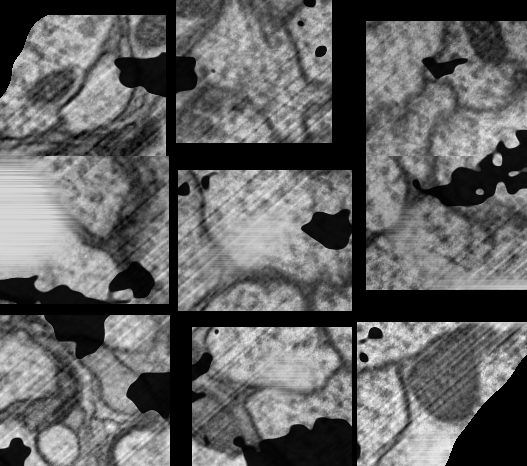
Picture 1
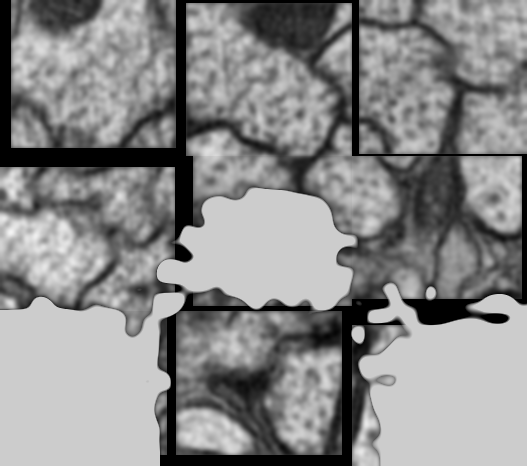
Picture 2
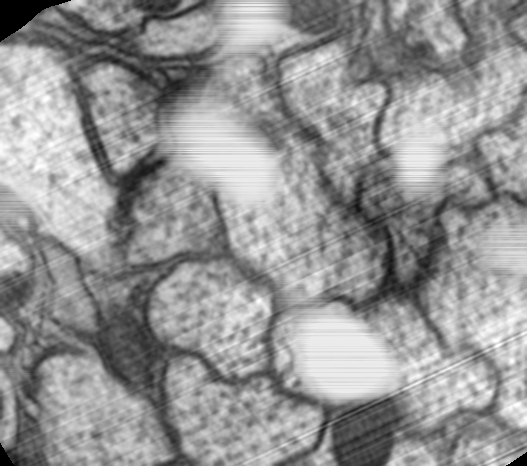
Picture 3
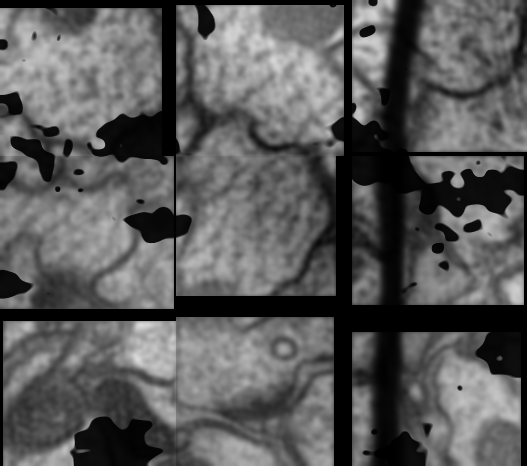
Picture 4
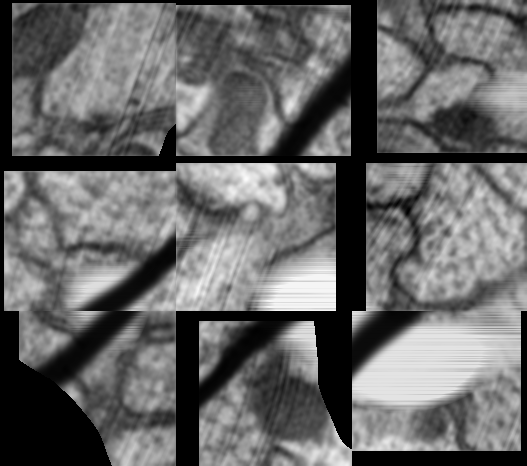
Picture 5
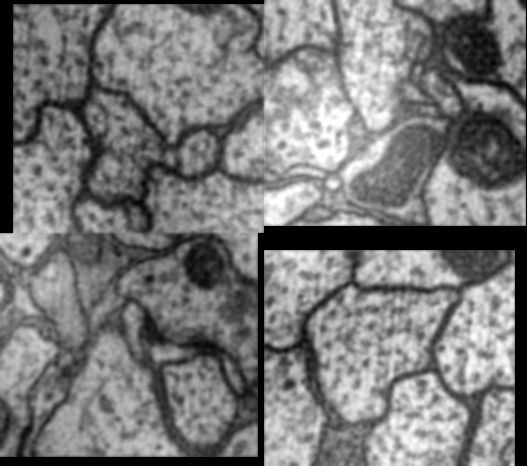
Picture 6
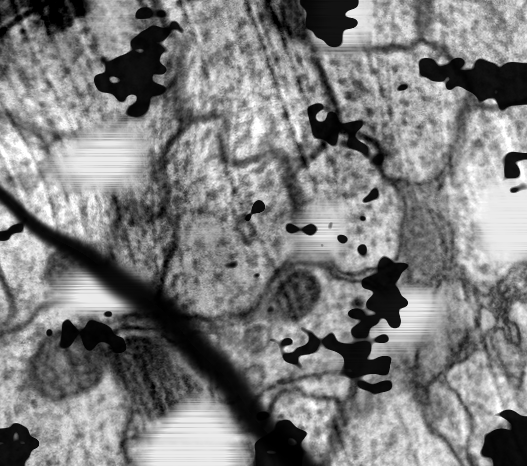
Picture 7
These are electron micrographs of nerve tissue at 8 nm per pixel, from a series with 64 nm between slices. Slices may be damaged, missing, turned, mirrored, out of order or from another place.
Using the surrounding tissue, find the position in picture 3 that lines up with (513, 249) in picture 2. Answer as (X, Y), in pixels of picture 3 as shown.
(34, 350)

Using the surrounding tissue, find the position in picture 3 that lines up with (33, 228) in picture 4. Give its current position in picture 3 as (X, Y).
(467, 104)

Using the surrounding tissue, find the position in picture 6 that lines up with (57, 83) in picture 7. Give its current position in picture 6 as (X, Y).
(201, 68)

